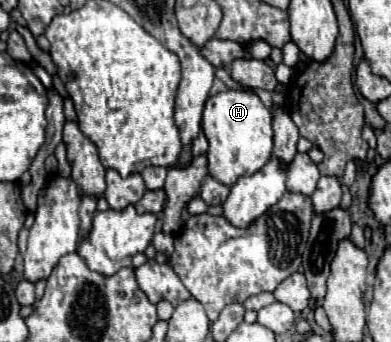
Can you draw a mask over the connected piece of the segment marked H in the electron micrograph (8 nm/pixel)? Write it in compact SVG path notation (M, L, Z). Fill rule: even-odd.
M227 89L207 99L201 129L209 141L209 175L225 185L233 185L243 175L257 173L273 153L273 115L253 91Z

